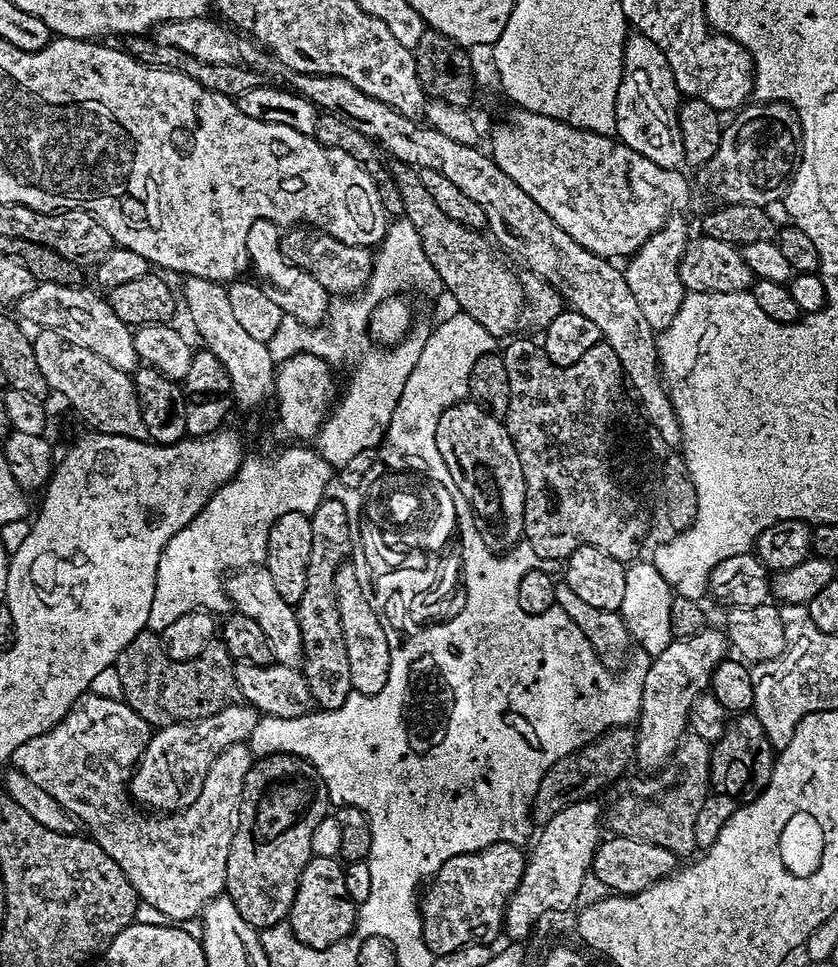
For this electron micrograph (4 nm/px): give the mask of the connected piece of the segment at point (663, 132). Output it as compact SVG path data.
M632 34L624 41L624 57L622 58L622 82L618 82L618 98L616 99L616 130L615 135L621 144L630 146L642 158L650 158L663 168L680 168L684 164L682 138L678 126L678 114L682 103L682 94L674 82L674 74L670 70L670 62L666 62L666 54L650 42L650 38Z

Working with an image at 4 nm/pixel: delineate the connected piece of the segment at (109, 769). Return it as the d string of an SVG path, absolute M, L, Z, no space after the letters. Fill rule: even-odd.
M89 690L81 700L74 702L74 706L70 706L68 713L49 732L30 738L30 742L22 742L22 746L14 750L10 764L15 771L31 776L33 782L50 794L50 798L57 800L83 827L85 824L89 828L91 839L98 840L106 854L122 866L122 874L130 878L130 886L134 886L141 901L162 910L169 921L195 921L204 907L225 891L226 858L230 858L234 817L240 806L246 774L254 763L254 753L247 743L234 744L222 750L222 754L214 758L206 774L206 782L202 782L202 790L190 806L180 812L152 818L156 820L144 820L145 813L130 795L130 781L132 769L146 750L152 733L150 725L123 699L102 698Z

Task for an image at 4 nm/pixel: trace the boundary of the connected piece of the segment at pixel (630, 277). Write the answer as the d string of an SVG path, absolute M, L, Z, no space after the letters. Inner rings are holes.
M675 222L663 224L657 232L650 234L650 238L638 251L632 253L625 263L629 264L623 265L626 286L630 286L642 314L646 317L646 322L650 322L654 330L667 328L672 315L684 301L686 289L680 277L680 259L689 242L690 235L688 236L686 225Z

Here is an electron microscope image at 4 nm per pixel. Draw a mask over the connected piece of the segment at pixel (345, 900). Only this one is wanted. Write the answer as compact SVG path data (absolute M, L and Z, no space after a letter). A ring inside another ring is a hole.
M311 856L302 870L302 878L298 878L298 890L286 923L292 927L298 942L319 950L353 935L357 911L358 905L352 901L350 894L346 894L344 864L334 856Z

